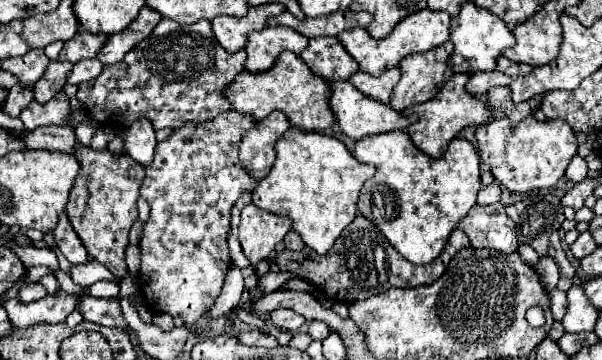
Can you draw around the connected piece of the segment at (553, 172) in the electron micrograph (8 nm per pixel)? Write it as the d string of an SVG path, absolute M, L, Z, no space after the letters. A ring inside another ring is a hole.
M534 116L522 120L522 128L514 128L508 118L496 118L476 128L476 140L482 160L490 166L494 178L510 192L530 192L536 188L552 188L564 176L566 166L576 154L576 136L564 120L540 122Z

